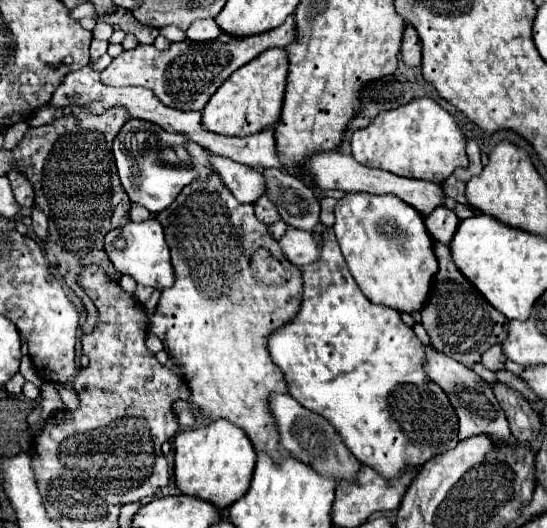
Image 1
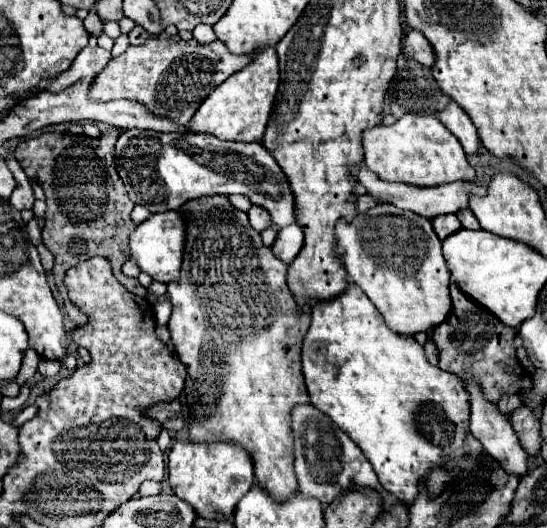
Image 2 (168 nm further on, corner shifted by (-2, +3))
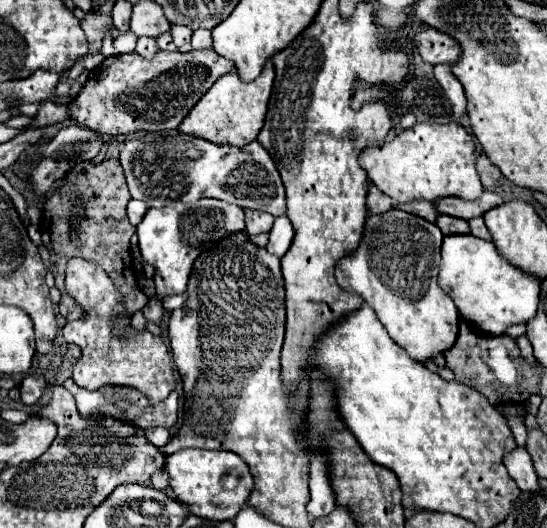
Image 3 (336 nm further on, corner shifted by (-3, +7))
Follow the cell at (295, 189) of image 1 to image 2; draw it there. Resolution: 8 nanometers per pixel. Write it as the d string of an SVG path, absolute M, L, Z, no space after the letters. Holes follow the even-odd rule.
M123 130L117 138L115 144L115 156L125 156L123 158L123 168L119 170L119 176L127 188L129 198L135 204L147 206L149 212L167 212L167 210L177 210L183 202L191 200L193 196L211 196L211 194L245 194L253 204L263 206L269 210L275 226L283 228L289 224L295 224L295 196L291 192L289 180L283 174L281 166L269 156L263 144L259 142L223 142L211 134L163 134L155 130Z

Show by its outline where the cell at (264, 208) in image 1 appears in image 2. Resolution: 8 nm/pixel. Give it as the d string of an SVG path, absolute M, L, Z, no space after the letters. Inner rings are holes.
M251 206L251 210L247 212L247 216L249 216L251 226L253 226L257 232L263 232L265 228L269 228L269 226L273 224L269 212L267 212L265 208L259 208L259 206Z

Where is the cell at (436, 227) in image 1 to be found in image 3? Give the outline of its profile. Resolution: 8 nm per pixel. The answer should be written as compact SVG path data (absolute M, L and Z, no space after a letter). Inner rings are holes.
M438 216L438 228L442 230L444 236L450 236L450 234L470 234L470 226L468 222L460 220L460 218L452 218L452 216Z

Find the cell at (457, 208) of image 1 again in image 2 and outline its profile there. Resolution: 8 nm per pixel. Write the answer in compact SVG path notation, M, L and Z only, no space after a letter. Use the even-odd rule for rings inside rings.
M465 208L465 210L459 210L459 212L457 212L457 218L461 220L463 228L471 228L471 230L479 228L479 222L477 222L477 218L473 216L473 212L471 212L469 208Z

